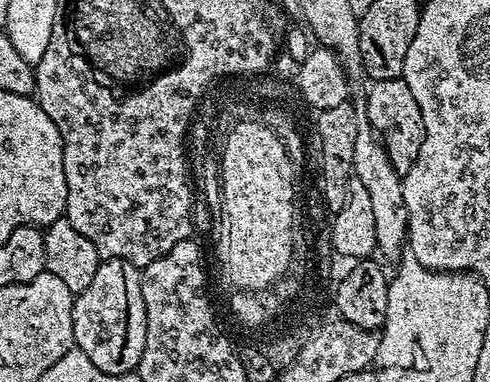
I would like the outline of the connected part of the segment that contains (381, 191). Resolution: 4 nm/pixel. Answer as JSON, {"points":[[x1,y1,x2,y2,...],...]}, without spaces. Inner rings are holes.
{"points":[[369,122,358,125,356,134,356,154,352,154,354,163,353,179,364,182,372,201,372,214,376,222,377,251,383,252,391,262,397,261,404,251,408,240,408,206,404,206,402,176,394,169,388,154,384,150,378,133]]}

